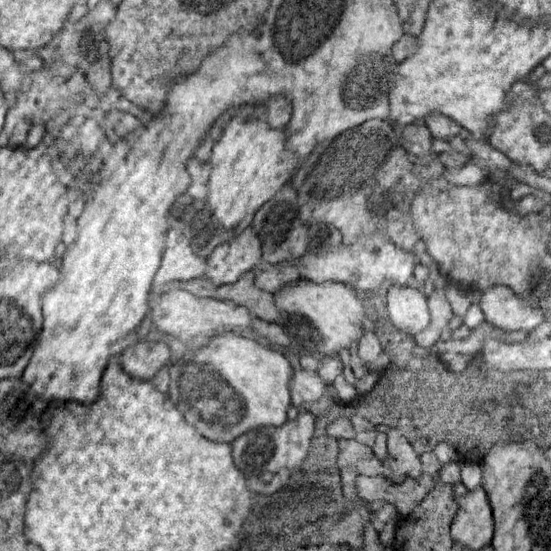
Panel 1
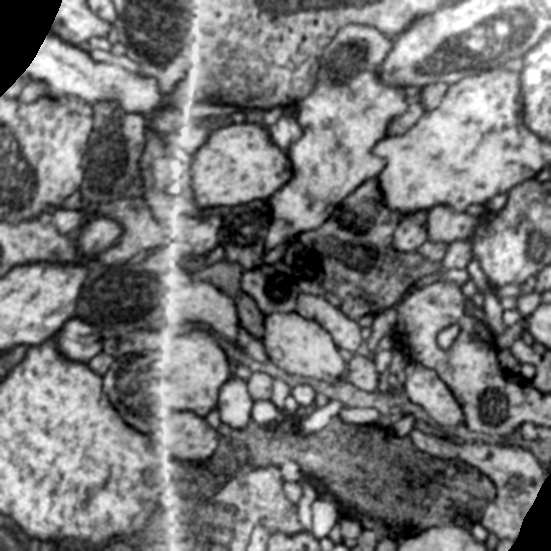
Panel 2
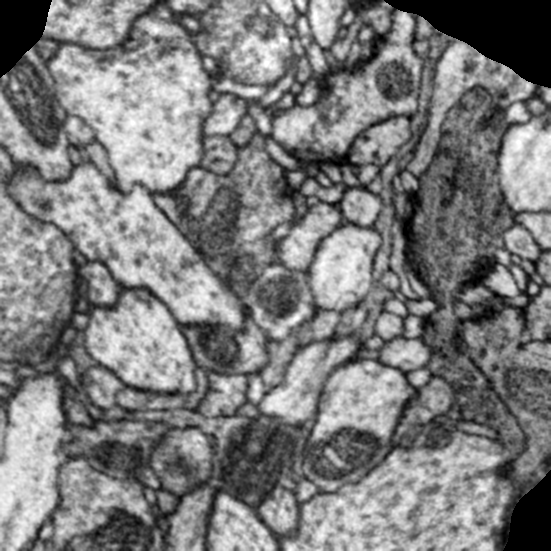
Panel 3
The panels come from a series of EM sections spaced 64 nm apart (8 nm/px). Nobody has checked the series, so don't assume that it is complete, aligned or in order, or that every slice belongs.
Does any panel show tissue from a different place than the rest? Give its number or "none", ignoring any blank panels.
none

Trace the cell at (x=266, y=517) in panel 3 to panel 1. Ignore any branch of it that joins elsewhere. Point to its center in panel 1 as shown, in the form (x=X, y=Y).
(x=143, y=359)

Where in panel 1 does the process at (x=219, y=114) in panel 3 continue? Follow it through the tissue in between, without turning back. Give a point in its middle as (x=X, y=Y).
(x=441, y=127)

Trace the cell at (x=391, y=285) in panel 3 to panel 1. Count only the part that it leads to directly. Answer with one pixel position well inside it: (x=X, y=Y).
(x=370, y=347)

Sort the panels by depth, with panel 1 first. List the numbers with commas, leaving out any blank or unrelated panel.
1, 2, 3

